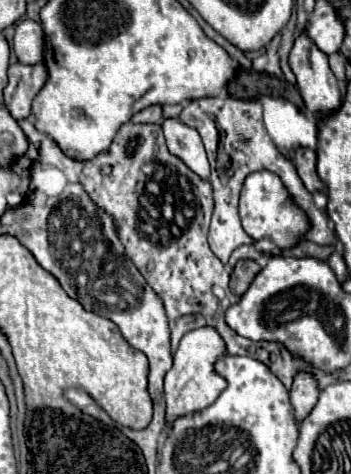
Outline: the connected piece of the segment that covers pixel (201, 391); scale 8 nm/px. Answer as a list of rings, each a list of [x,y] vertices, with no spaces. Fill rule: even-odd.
[[[200,327],[186,333],[174,353],[174,367],[166,373],[164,393],[166,393],[166,429],[174,425],[178,415],[190,415],[202,411],[226,389],[226,379],[214,371],[214,363],[226,357],[226,343],[214,327]]]

